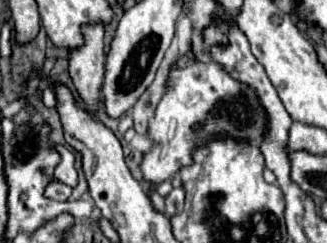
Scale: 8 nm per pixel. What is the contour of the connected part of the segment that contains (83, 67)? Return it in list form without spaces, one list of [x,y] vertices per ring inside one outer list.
[[[83,24],[81,26],[83,44],[71,50],[69,56],[69,76],[83,98],[89,112],[97,108],[97,96],[103,82],[103,64],[105,64],[105,52],[103,52],[103,36],[105,28],[103,24]]]

